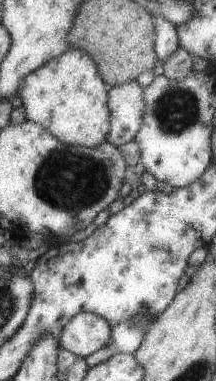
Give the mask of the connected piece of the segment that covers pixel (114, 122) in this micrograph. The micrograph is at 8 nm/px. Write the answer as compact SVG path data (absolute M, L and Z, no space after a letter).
M137 81L108 89L109 130L106 140L120 147L133 140L143 122L143 90Z

